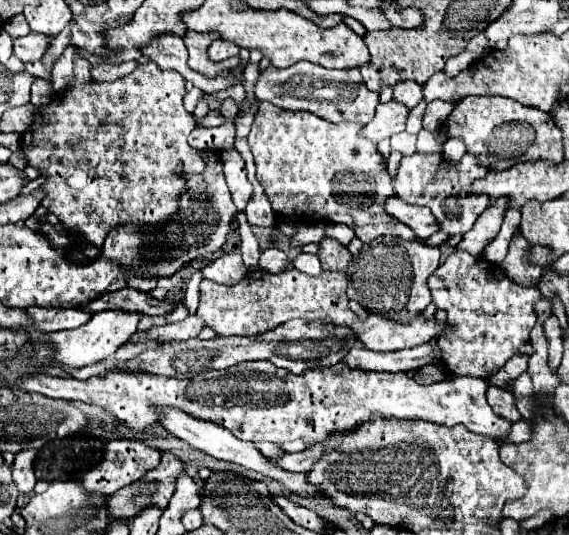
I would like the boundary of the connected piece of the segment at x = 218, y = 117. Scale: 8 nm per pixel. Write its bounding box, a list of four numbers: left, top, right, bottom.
[196,111,228,127]

